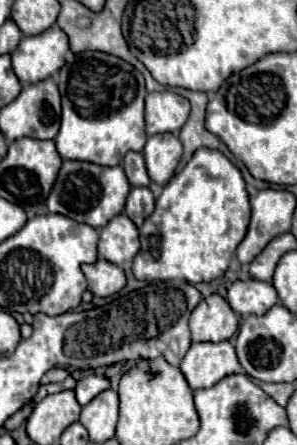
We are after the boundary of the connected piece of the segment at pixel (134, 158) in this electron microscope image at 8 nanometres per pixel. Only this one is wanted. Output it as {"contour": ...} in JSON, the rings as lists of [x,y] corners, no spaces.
{"contour":[[[129,151],[129,153],[123,157],[121,167],[125,169],[125,175],[127,175],[127,179],[129,179],[131,187],[149,187],[151,179],[149,179],[147,169],[145,169],[143,153]]]}

